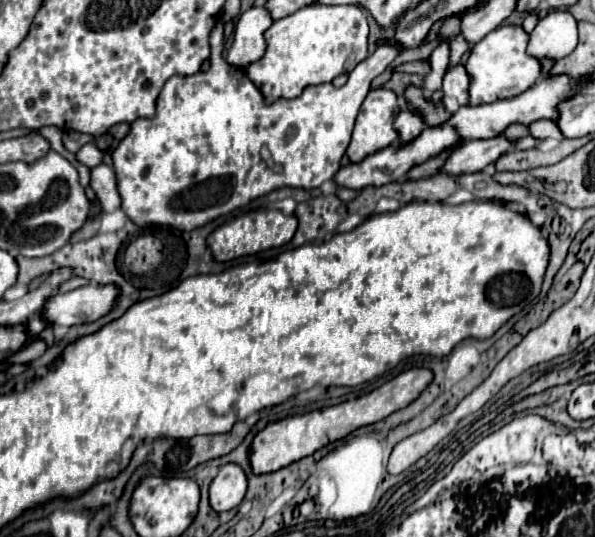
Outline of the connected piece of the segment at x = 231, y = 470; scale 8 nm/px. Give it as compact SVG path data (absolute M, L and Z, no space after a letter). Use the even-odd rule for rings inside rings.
M227 463L219 469L209 489L209 501L215 511L237 507L247 493L247 475L237 463Z

